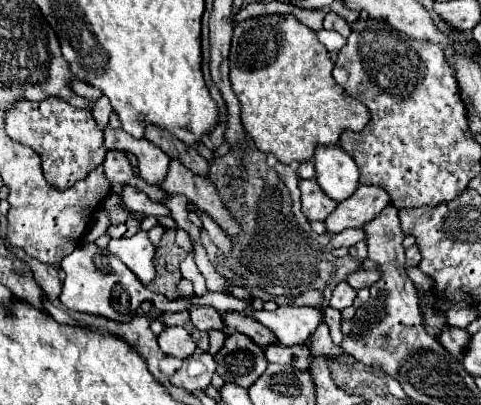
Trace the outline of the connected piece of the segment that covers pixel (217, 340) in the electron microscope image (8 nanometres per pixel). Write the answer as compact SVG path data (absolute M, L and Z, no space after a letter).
M210 330L208 334L210 336L209 353L215 356L221 350L226 337L218 330Z

